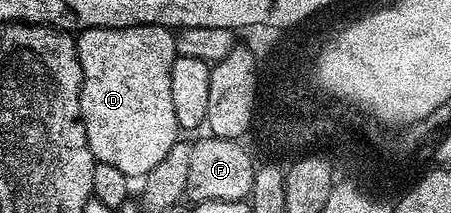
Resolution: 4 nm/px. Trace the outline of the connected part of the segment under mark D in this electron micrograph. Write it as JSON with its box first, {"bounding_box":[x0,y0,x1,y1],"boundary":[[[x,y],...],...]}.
{"bounding_box":[77,24,180,178],"boundary":[[[141,24],[140,26],[128,26],[127,28],[84,28],[77,33],[78,57],[82,67],[80,110],[82,111],[82,121],[84,122],[84,130],[88,138],[88,146],[92,150],[97,163],[116,166],[116,170],[120,170],[124,175],[131,178],[145,178],[152,170],[152,166],[157,166],[166,157],[168,150],[172,150],[172,146],[179,143],[180,136],[178,135],[180,135],[180,129],[172,106],[172,62],[176,55],[174,38],[175,33],[171,29],[161,28],[155,24]]]}

